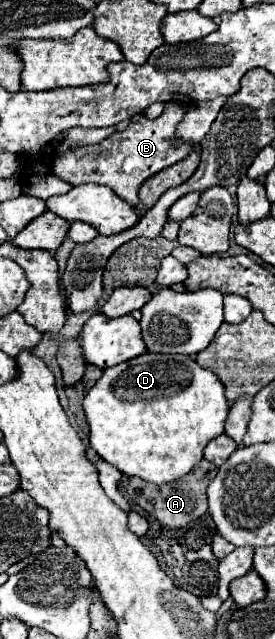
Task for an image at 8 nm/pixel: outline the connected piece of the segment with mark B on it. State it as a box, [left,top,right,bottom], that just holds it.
[52,102,198,208]

